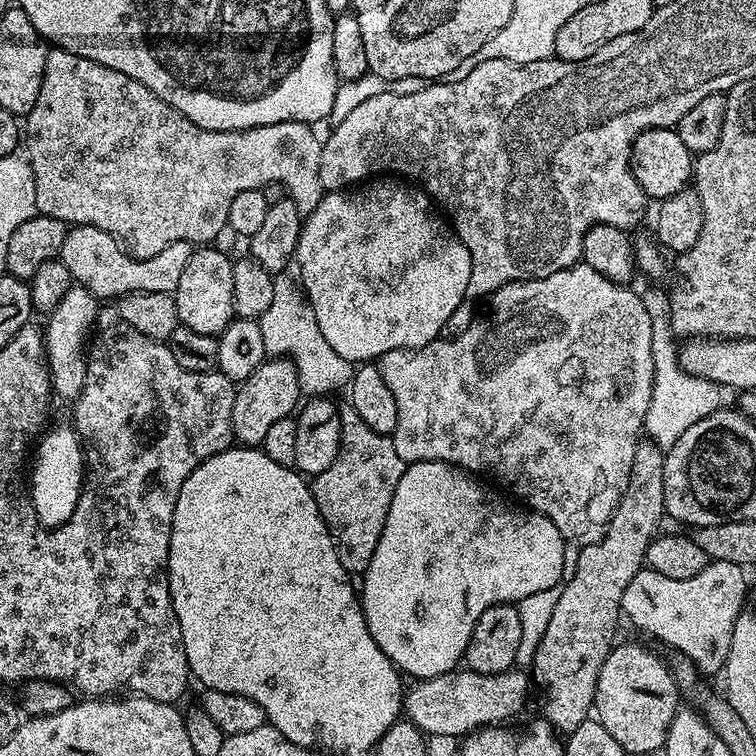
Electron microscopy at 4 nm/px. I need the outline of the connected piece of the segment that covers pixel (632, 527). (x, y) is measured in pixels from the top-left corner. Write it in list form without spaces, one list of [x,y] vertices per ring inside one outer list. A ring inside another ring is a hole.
[[[651,442],[637,443],[634,450],[634,462],[630,466],[624,492],[615,501],[616,513],[612,521],[607,521],[604,536],[598,542],[585,544],[578,551],[578,562],[572,576],[563,581],[558,602],[554,602],[554,614],[550,614],[550,623],[546,626],[546,634],[542,634],[542,642],[534,654],[530,665],[530,676],[540,687],[544,695],[543,719],[556,729],[557,733],[567,734],[579,726],[583,720],[589,719],[596,703],[596,687],[598,674],[602,674],[602,662],[606,662],[609,652],[614,647],[616,623],[622,620],[620,603],[626,586],[637,579],[640,567],[646,564],[648,548],[661,531],[660,523],[666,520],[664,510],[664,452]]]

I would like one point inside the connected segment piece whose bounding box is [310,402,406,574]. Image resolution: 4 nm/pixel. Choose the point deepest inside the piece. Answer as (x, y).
(354, 493)

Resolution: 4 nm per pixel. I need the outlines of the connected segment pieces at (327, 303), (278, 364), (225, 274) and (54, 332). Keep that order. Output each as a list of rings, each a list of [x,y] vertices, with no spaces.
[[[372,178],[359,186],[349,187],[347,190],[325,192],[322,202],[314,206],[309,216],[303,217],[294,264],[295,267],[300,267],[298,280],[308,297],[310,306],[313,307],[318,329],[322,330],[322,338],[330,342],[330,348],[335,353],[353,362],[376,362],[382,354],[390,350],[421,348],[441,339],[442,333],[448,327],[450,314],[454,314],[454,310],[458,310],[458,306],[466,298],[466,286],[470,286],[470,270],[472,269],[470,250],[466,250],[464,243],[456,237],[451,223],[438,211],[432,197],[423,188],[404,178]]]
[[[268,358],[250,374],[250,378],[239,381],[234,410],[232,411],[232,434],[240,446],[263,445],[266,434],[278,418],[292,416],[301,403],[298,370],[288,358]]]
[[[200,246],[193,251],[190,262],[186,262],[186,270],[182,270],[182,278],[178,278],[178,286],[174,293],[178,318],[183,327],[198,330],[198,334],[219,337],[220,333],[232,323],[234,319],[233,263],[233,257],[229,253],[220,252],[215,246]]]
[[[74,286],[62,298],[62,302],[58,302],[58,306],[47,313],[48,328],[43,329],[44,350],[48,358],[48,375],[52,377],[52,391],[57,397],[75,398],[80,395],[88,373],[84,335],[87,332],[89,335],[90,329],[95,325],[97,311],[97,297],[91,296],[85,288]]]

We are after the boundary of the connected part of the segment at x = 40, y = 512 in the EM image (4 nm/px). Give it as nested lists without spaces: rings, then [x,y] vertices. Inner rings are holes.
[[[75,427],[56,428],[53,432],[51,430],[45,431],[35,445],[34,459],[30,464],[32,505],[36,511],[36,517],[45,528],[49,530],[59,528],[71,520],[73,514],[76,513],[78,498],[85,480],[84,450]],[[35,456],[36,461],[34,461]]]

